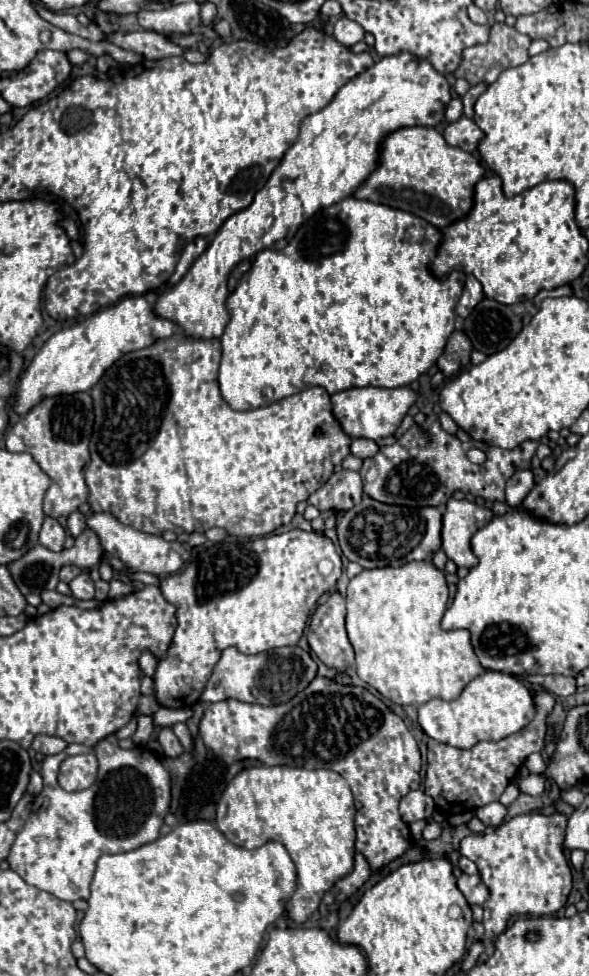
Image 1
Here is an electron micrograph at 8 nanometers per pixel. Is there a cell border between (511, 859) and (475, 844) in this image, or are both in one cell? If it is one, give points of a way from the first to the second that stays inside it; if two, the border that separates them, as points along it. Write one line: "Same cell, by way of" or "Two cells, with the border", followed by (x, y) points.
Same cell, by way of (518, 858), (510, 846), (490, 855)

